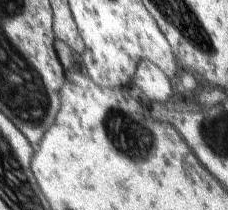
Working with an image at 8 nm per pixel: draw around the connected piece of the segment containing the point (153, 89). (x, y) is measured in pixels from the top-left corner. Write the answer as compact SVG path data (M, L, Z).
M141 60L137 66L133 83L147 95L150 101L165 103L173 93L168 75L149 60Z

